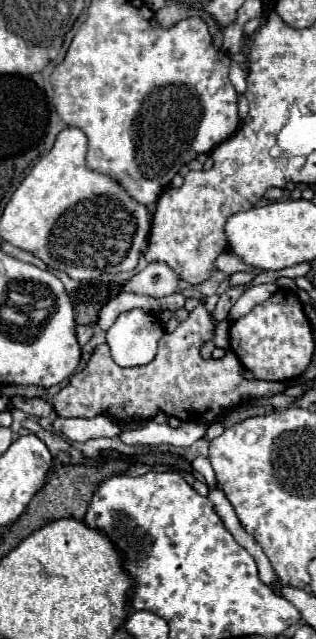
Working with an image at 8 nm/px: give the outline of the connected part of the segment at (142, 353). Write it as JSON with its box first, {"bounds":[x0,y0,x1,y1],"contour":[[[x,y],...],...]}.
{"bounds":[107,308,163,368],"contour":[[[135,308],[119,314],[107,330],[107,346],[117,366],[135,368],[153,362],[161,336],[163,326],[159,318],[153,312]]]}

